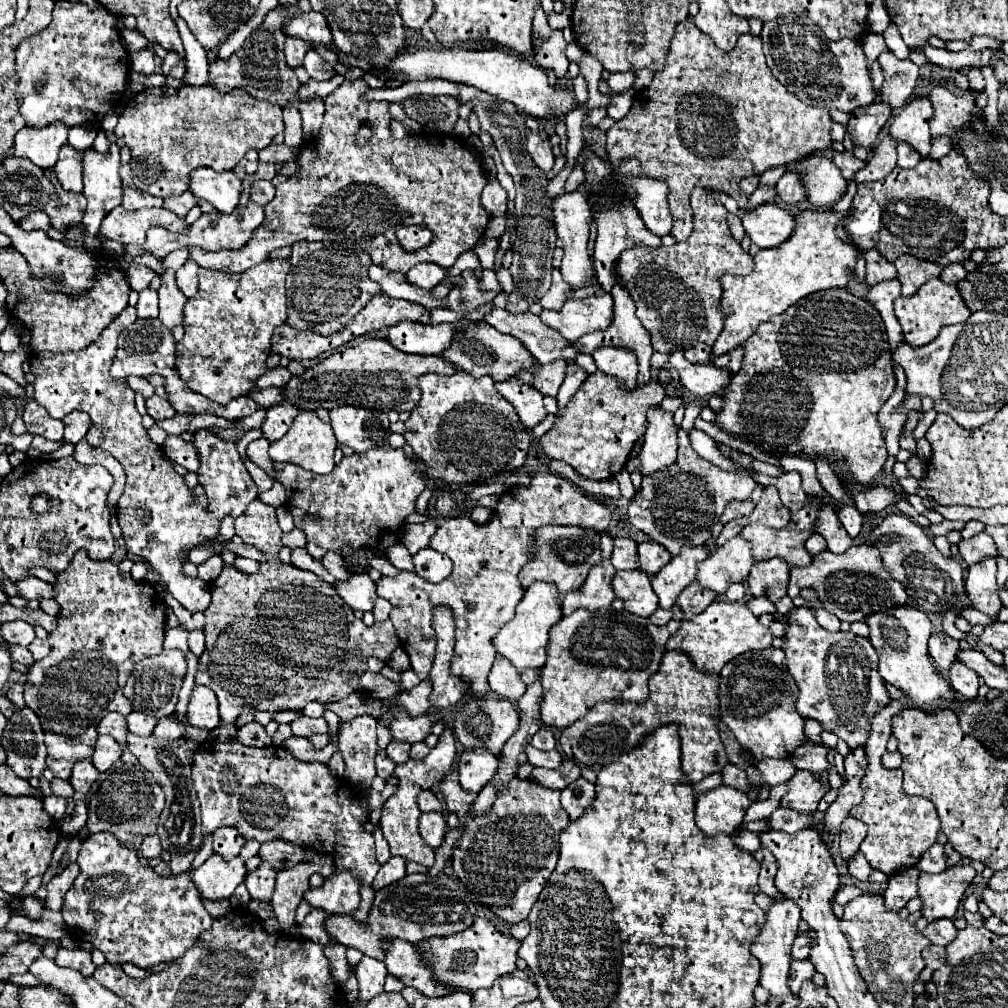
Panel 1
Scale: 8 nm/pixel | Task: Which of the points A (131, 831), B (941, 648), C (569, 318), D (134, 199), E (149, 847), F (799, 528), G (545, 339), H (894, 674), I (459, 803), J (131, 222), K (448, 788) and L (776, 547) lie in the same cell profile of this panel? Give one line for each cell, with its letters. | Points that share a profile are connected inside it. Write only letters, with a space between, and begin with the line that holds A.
A
B
C
D
E
F L
G
H
I K
J

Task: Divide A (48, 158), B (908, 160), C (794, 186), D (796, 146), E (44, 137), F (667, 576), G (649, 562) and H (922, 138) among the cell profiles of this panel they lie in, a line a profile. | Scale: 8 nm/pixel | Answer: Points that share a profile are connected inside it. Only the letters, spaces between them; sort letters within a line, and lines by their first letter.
A E
B
C
D
F
G
H

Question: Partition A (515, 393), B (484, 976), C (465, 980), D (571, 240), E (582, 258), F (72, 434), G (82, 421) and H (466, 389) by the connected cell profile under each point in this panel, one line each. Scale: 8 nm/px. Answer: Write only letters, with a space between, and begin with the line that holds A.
A
B C
D E
F G
H

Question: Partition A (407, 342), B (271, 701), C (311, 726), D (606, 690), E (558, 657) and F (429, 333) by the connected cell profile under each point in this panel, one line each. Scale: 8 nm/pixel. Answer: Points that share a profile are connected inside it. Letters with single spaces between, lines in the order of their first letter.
A F
B
C
D E

